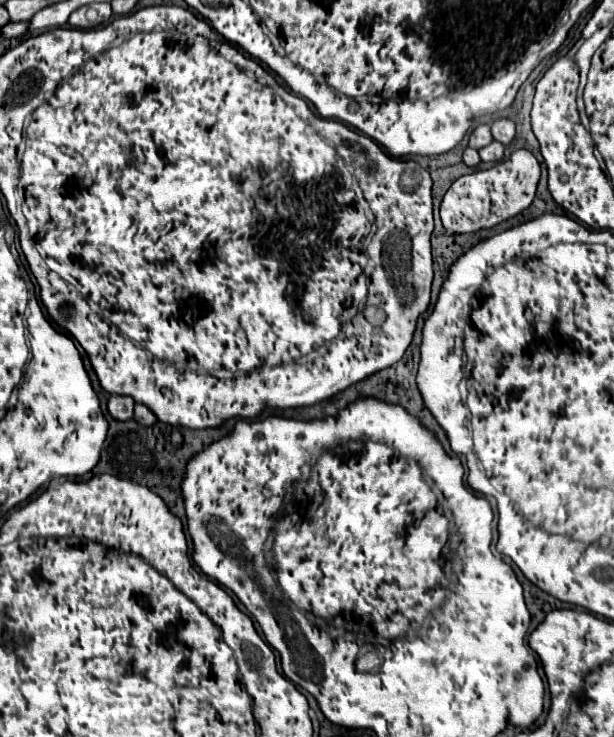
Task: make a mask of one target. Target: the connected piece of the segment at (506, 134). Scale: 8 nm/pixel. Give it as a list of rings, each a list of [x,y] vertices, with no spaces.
[[[498,118],[498,120],[494,120],[494,124],[492,124],[492,136],[494,136],[494,140],[498,140],[502,144],[510,144],[514,134],[516,134],[514,120],[510,120],[510,118]]]

